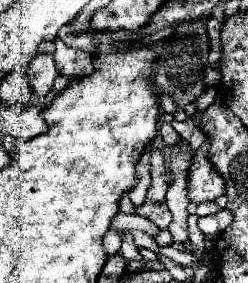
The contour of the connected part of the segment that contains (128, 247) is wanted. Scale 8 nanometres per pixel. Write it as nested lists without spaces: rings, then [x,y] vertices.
[[[131,232],[123,234],[123,246],[121,246],[121,250],[117,254],[121,258],[125,258],[125,260],[137,260],[137,258],[141,258],[141,254],[139,254],[135,242],[133,242],[133,234]]]

